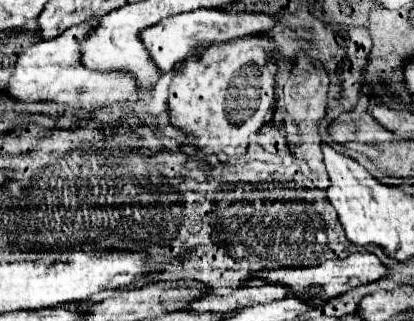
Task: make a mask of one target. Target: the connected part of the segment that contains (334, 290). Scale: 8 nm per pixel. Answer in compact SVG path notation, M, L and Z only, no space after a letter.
M356 252L356 254L350 254L348 258L326 260L320 266L312 266L312 268L280 268L280 270L272 270L270 274L254 274L254 276L264 282L282 282L284 286L290 286L298 298L330 300L352 288L376 282L380 278L384 278L386 272L388 272L388 268L378 260L376 254Z

